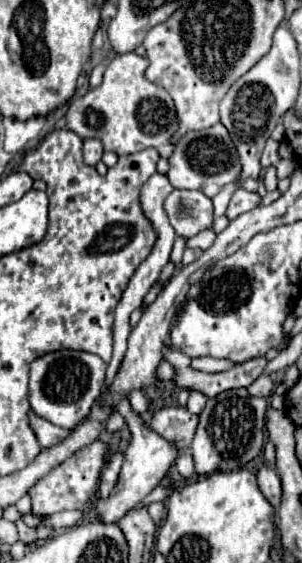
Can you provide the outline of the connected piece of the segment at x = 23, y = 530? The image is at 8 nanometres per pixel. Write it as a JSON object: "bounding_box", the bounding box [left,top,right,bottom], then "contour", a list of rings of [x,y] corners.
{"bounding_box":[17,520,45,544],"contour":[[[17,520],[17,528],[19,528],[19,540],[23,542],[23,544],[29,544],[31,540],[35,540],[35,538],[41,538],[41,536],[45,536],[45,534],[39,534],[37,530],[33,530],[33,528],[29,528],[23,520]]]}

